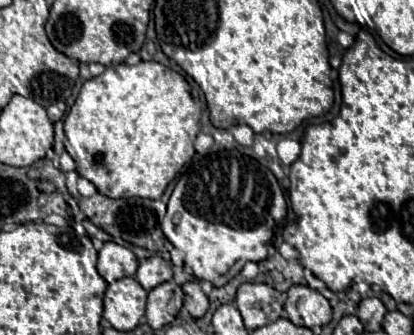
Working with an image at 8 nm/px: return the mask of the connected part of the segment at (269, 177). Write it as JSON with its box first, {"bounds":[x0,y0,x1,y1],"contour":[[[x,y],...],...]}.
{"bounds":[162,149,286,287],"contour":[[[232,149],[232,151],[196,155],[192,159],[192,163],[182,171],[170,195],[162,231],[166,239],[176,247],[170,252],[172,266],[183,266],[184,255],[184,263],[186,267],[192,269],[196,279],[210,281],[214,287],[222,287],[242,271],[246,261],[266,259],[268,255],[266,245],[274,235],[274,227],[280,225],[284,217],[286,217],[286,201],[274,173],[268,167],[260,165],[256,159],[250,159],[240,151]]]}

